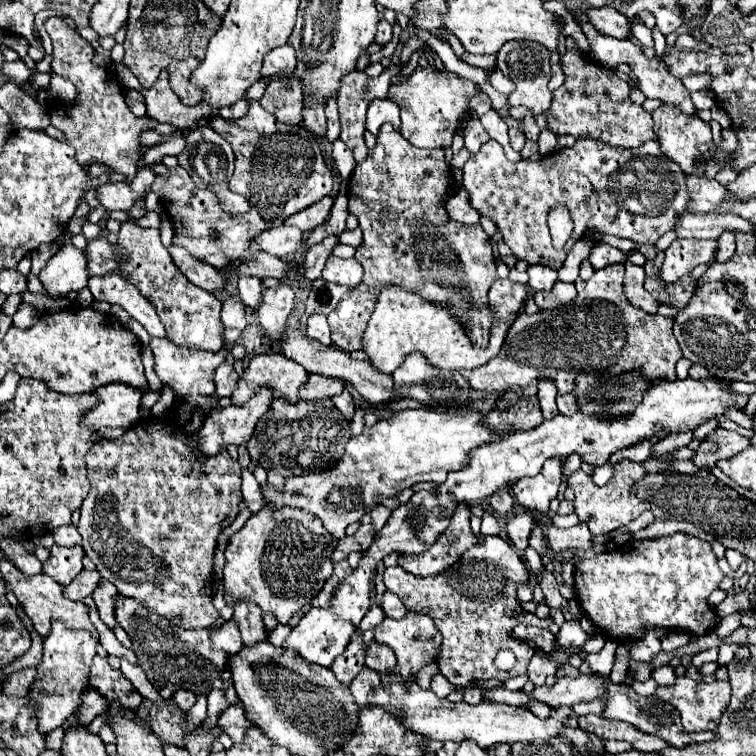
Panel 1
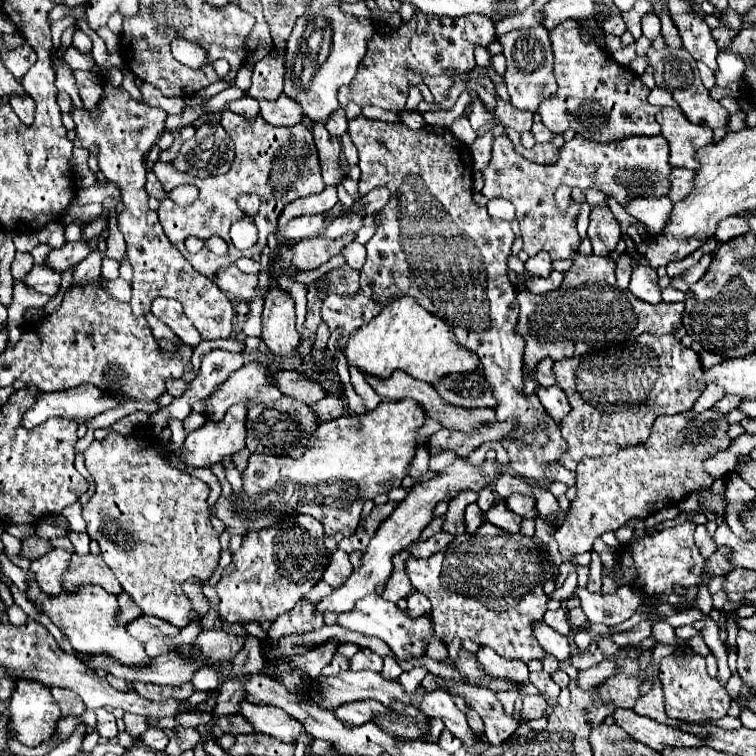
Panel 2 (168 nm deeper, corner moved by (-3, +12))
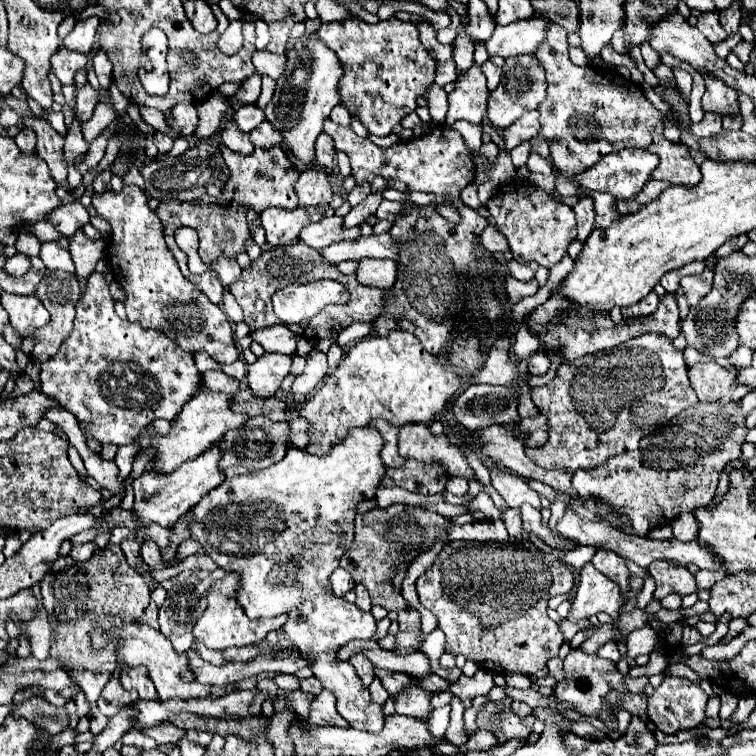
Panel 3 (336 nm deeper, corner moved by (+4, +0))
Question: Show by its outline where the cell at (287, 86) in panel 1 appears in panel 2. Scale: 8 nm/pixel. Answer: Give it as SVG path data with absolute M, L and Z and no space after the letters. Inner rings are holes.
M280 94L276 100L260 100L260 116L272 126L294 126L304 120L300 104L286 94Z

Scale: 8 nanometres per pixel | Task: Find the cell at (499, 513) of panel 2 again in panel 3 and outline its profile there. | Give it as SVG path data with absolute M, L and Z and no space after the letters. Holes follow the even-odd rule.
M391 504L389 508L373 508L365 514L355 516L355 540L353 546L347 550L345 558L351 564L341 564L357 584L363 584L369 590L369 596L373 604L383 606L385 610L393 610L399 614L399 634L395 636L395 654L411 654L419 650L423 642L423 630L421 630L421 614L407 604L407 600L401 596L401 590L395 590L393 580L395 576L407 568L407 562L413 562L419 554L433 548L433 544L443 536L447 536L447 542L453 540L499 540L505 542L509 538L503 520L483 520L483 522L471 522L471 524L449 524L447 518L429 512L421 506L409 506L409 504Z

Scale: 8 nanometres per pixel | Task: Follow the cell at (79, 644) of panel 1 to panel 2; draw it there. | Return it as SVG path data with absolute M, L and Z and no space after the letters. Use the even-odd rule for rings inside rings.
M18 678L16 692L10 698L10 728L16 732L18 742L38 746L52 736L60 718L60 708L50 694L48 686Z

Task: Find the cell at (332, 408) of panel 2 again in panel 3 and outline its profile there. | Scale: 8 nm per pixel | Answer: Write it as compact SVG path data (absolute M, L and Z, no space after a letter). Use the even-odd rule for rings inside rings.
M293 418L289 420L289 436L287 436L287 444L289 448L305 448L309 444L309 422L303 418Z

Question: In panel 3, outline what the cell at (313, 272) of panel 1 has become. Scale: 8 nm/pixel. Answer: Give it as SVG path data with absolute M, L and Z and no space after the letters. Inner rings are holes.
M383 190L371 192L361 204L353 206L351 212L345 216L345 226L347 226L347 228L353 228L355 224L363 224L365 218L369 218L371 214L375 214L375 210L377 210L379 204L381 204L381 194L383 194Z

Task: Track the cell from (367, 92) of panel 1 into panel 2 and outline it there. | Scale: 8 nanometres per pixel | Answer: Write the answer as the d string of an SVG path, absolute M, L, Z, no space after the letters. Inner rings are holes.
M416 10L412 20L402 22L402 26L398 30L392 30L388 38L380 36L380 32L372 36L372 40L368 42L368 52L360 62L354 80L338 90L340 106L344 108L350 102L354 102L362 108L380 106L398 114L404 110L410 88L410 84L404 78L406 68L412 68L418 74L426 72L430 76L440 76L444 68L472 70L476 66L474 50L478 46L486 48L494 38L496 38L494 22L486 16L468 14L461 18L448 18L448 16L438 18Z

